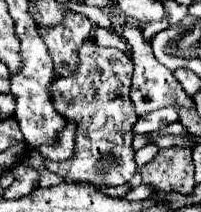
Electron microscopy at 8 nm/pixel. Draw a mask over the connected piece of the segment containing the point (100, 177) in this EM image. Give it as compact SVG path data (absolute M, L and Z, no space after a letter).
M88 39L80 47L78 57L78 73L70 77L60 77L52 83L52 103L56 105L56 111L78 123L74 155L72 159L62 163L54 163L48 159L44 161L44 167L52 173L62 175L64 181L90 183L94 187L124 185L136 173L132 127L138 121L138 117L130 101L132 59L118 49L98 47L94 39Z

